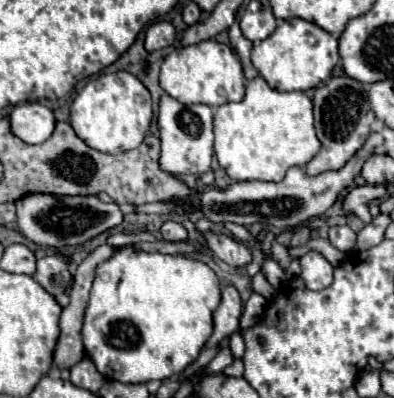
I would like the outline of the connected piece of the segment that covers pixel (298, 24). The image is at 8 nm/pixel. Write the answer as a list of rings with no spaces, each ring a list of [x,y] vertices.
[[[302,18],[278,20],[278,28],[266,40],[256,42],[252,48],[254,68],[274,90],[284,92],[316,88],[332,74],[332,68],[338,64],[338,60],[338,40]]]

